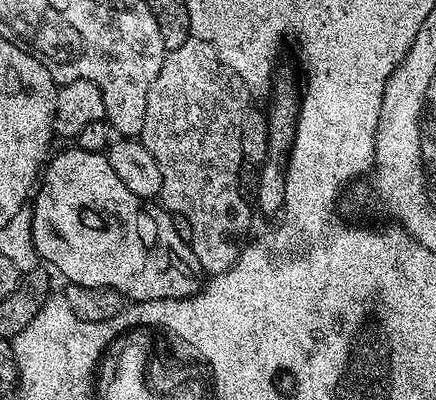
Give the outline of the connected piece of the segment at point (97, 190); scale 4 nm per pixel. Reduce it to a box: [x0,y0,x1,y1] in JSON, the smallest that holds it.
[30,148,204,303]

